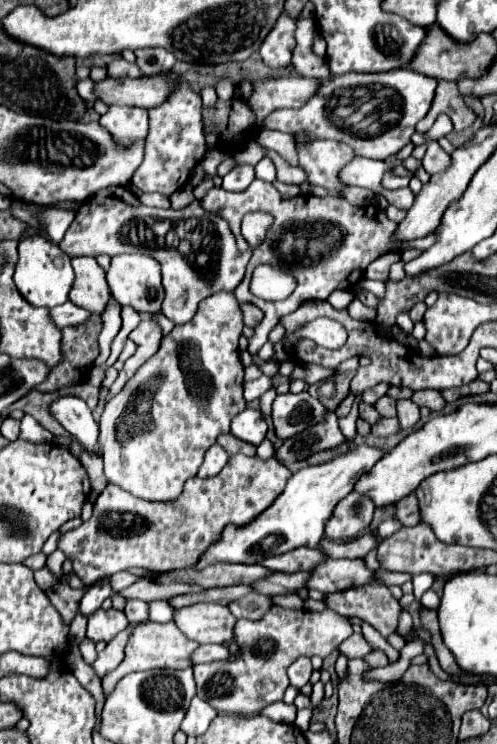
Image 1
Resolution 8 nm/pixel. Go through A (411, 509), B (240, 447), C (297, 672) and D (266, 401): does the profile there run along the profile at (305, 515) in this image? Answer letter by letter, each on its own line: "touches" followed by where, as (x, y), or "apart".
A: apart
B: apart
C: apart
D: apart

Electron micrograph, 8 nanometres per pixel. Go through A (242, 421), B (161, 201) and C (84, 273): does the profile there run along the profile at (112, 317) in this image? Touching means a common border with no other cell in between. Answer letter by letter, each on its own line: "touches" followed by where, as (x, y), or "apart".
A: apart
B: apart
C: touches (105, 304)

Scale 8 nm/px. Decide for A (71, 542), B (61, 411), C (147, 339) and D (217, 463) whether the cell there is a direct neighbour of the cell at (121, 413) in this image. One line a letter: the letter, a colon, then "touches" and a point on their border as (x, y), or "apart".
A: touches (148, 499)
B: touches (97, 439)
C: touches (137, 370)
D: touches (203, 458)

